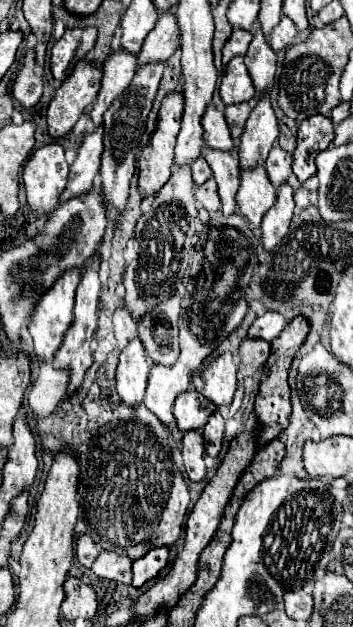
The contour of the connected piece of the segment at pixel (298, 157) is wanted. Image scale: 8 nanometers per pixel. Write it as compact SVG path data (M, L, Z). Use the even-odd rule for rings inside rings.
M325 115L309 117L299 125L297 147L293 151L293 173L299 183L315 175L315 157L333 141L333 123Z

